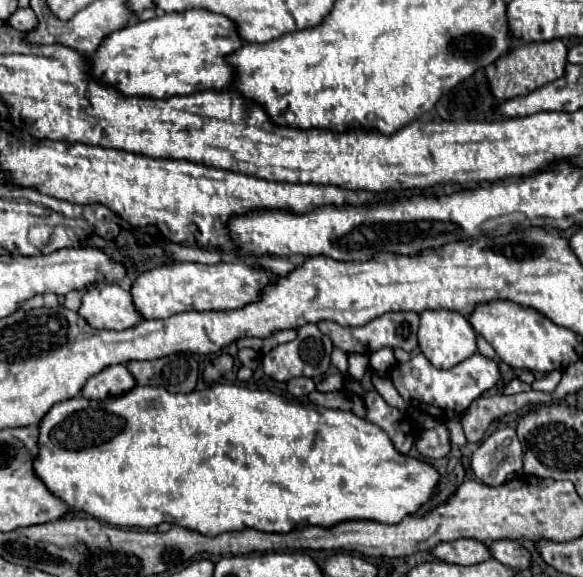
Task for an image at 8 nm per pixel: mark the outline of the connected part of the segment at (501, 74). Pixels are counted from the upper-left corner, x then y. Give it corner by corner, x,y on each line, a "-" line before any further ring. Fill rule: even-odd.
560,39
544,41
544,43
520,43
512,45
508,53
504,53
492,67
488,67
490,89
498,99
514,99
520,95
528,95
530,91
558,79
564,75
566,67
566,45

